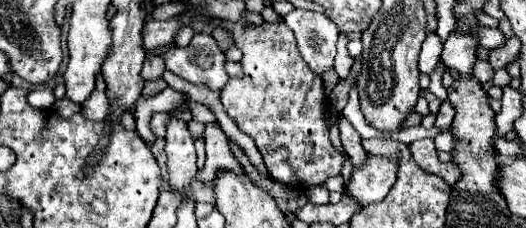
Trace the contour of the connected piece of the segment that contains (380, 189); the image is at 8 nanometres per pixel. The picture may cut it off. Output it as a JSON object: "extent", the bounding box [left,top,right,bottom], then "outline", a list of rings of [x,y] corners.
{"extent":[347,152,397,206],"outline":[[[367,152],[363,164],[353,170],[347,190],[355,200],[367,206],[383,200],[387,192],[393,188],[395,180],[397,180],[395,156],[373,156]]]}

